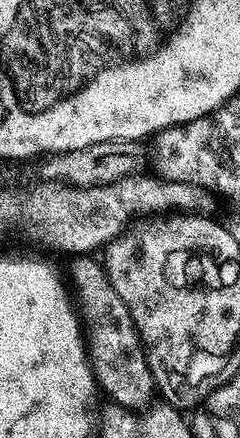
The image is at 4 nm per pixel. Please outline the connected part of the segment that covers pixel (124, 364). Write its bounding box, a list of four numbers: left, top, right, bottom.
[70,256,156,411]

